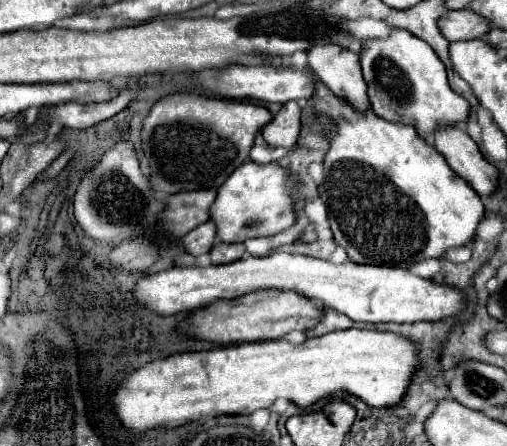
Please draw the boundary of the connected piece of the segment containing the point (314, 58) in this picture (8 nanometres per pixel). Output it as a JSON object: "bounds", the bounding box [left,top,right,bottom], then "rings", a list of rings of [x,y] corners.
{"bounds":[307,45,371,113],"rings":[[[319,45],[307,51],[311,71],[331,89],[333,95],[345,99],[353,109],[365,113],[371,109],[367,99],[367,83],[361,75],[359,55],[335,45]]]}

